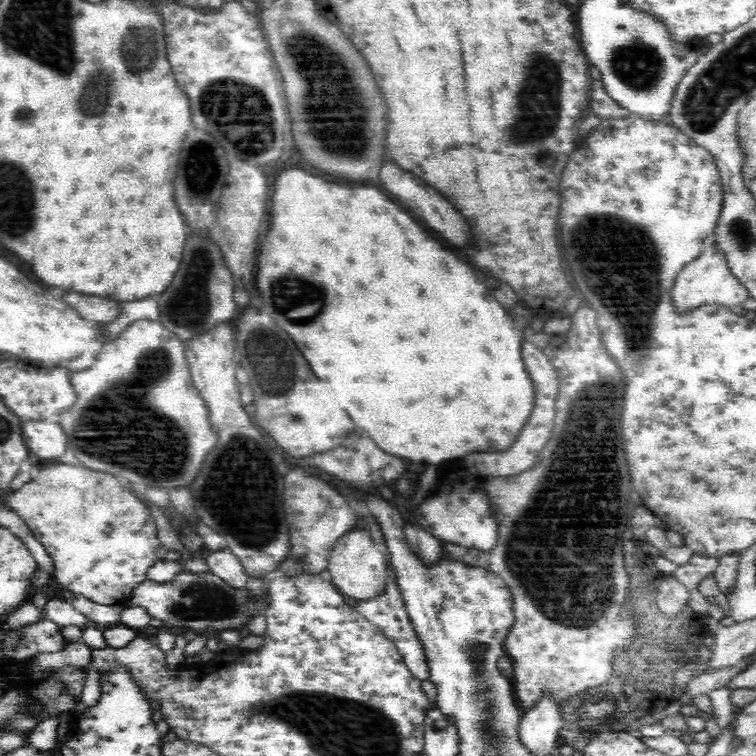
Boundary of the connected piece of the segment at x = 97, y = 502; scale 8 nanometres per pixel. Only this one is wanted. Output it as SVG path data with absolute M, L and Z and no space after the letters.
M74 465L46 466L35 480L15 490L2 503L24 519L31 534L49 554L56 584L74 594L82 594L96 604L111 606L122 605L124 600L129 599L134 588L146 580L147 570L156 561L165 558L165 549L158 539L158 530L150 509L136 496L122 488L114 476L106 476L104 472L90 472L88 468L74 468Z

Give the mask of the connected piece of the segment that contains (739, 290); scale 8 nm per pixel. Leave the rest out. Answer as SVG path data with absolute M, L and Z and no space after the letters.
M710 246L696 260L689 262L682 269L682 272L676 278L672 292L670 292L672 298L674 298L674 308L677 309L677 312L686 312L706 304L726 305L726 307L741 305L750 297L746 286L731 273L726 259L719 246Z

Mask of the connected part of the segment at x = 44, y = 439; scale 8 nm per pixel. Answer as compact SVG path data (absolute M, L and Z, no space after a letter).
M57 419L21 423L25 447L44 460L58 458L67 451L67 438Z

